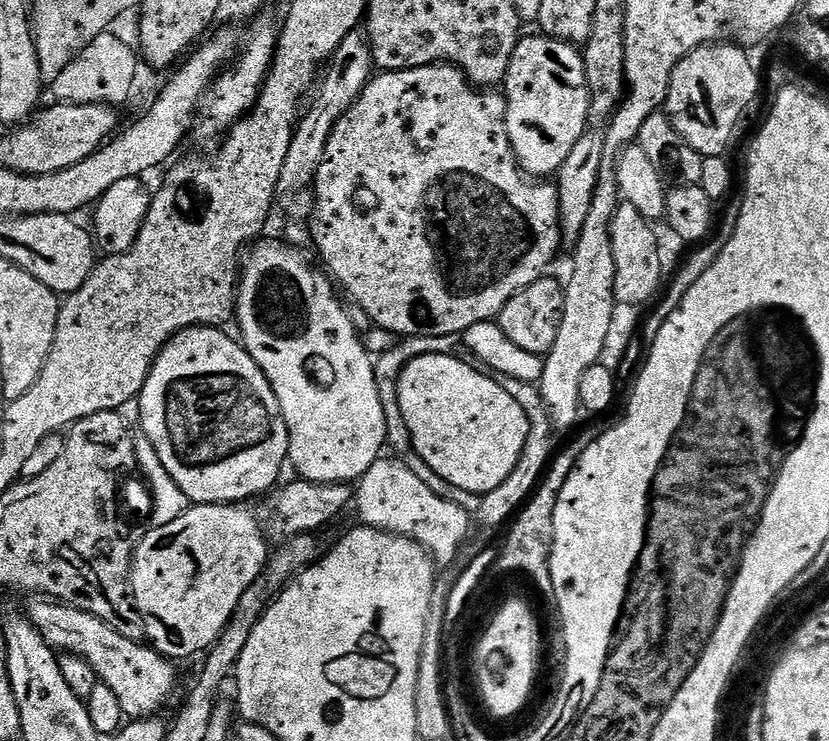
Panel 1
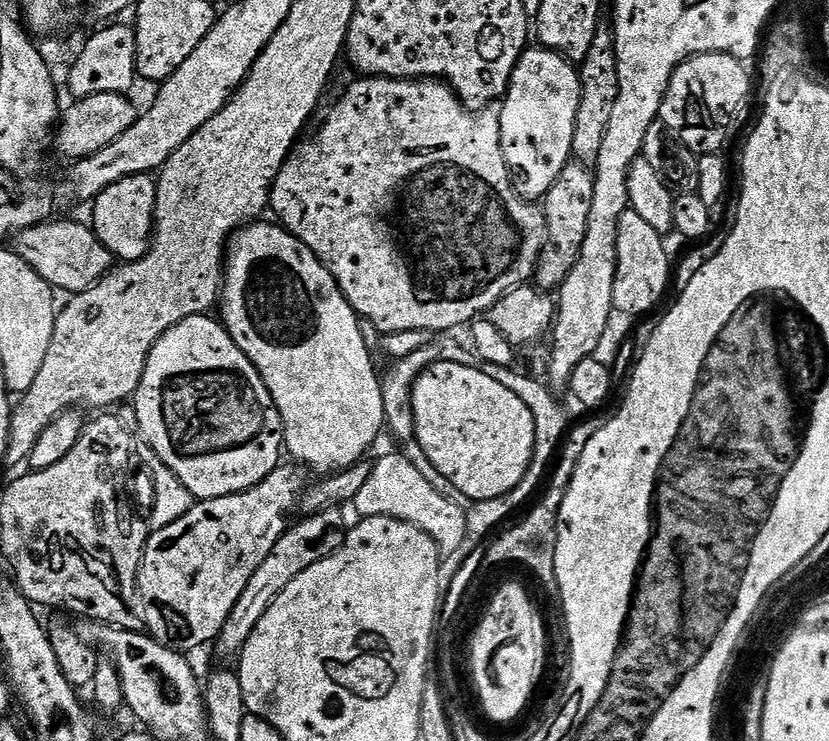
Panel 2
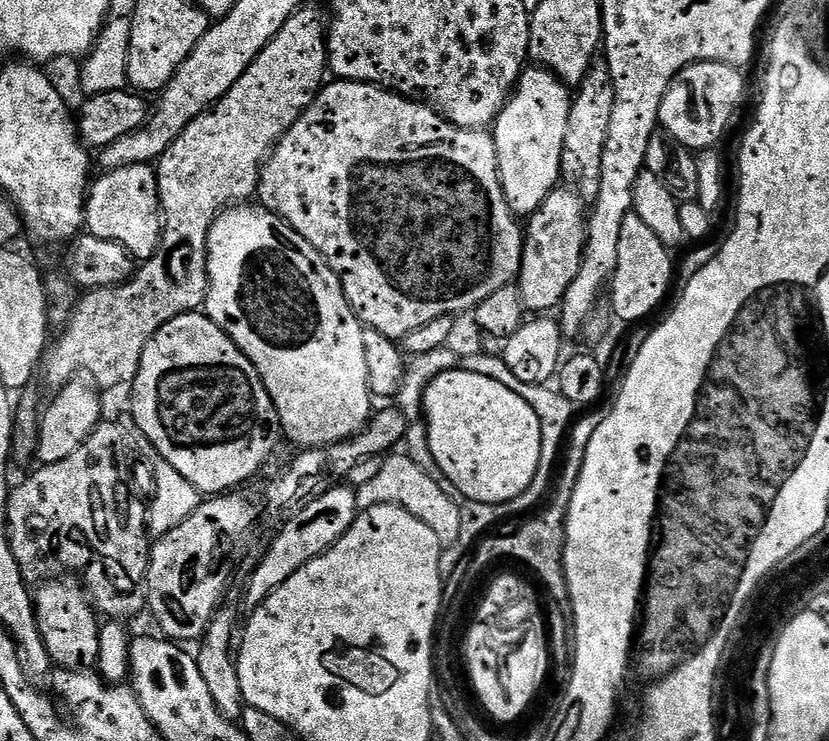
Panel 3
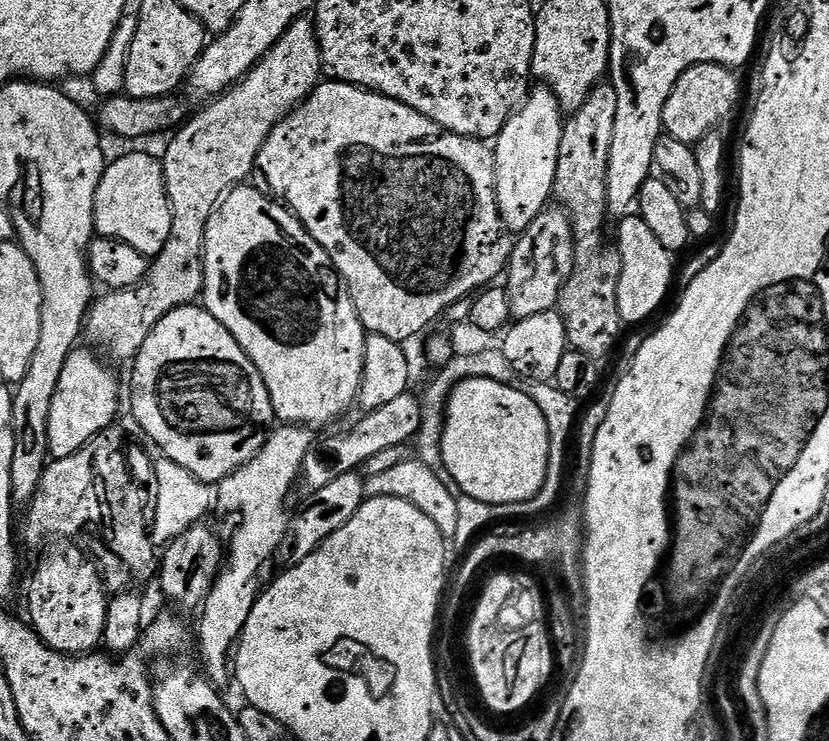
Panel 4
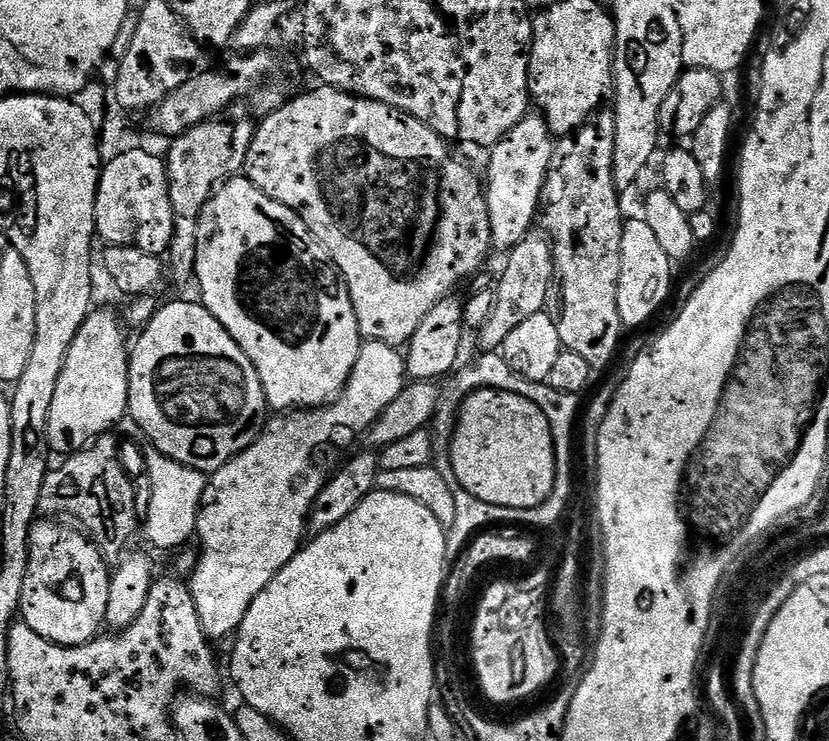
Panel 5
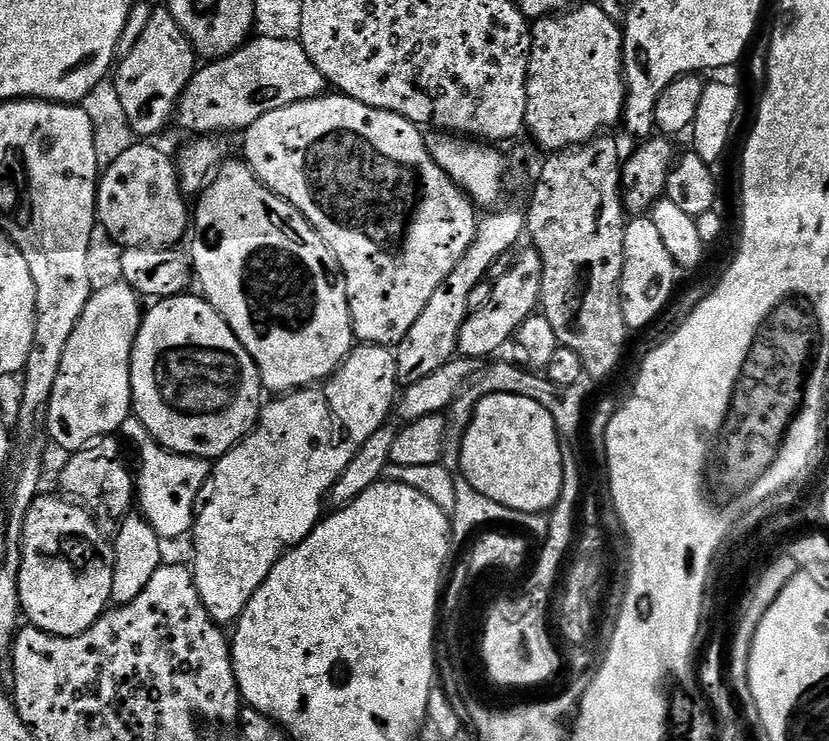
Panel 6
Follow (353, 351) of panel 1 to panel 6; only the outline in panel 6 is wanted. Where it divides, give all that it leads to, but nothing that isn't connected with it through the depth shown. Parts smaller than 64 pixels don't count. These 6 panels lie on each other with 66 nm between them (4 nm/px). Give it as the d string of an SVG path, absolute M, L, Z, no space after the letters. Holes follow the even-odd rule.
M225 159L224 163L217 167L214 175L208 181L203 192L199 193L197 204L194 204L194 219L190 224L190 240L192 236L192 248L190 255L194 269L195 279L198 281L199 291L209 304L213 304L222 314L222 318L234 330L238 342L250 354L250 358L260 371L260 382L265 389L272 394L287 394L301 388L311 388L333 376L340 369L340 364L353 350L354 337L352 335L352 319L350 318L350 302L346 294L346 282L330 246L322 242L322 238L310 226L310 222L298 209L290 206L280 196L274 195L259 178L255 176L251 168L243 159Z

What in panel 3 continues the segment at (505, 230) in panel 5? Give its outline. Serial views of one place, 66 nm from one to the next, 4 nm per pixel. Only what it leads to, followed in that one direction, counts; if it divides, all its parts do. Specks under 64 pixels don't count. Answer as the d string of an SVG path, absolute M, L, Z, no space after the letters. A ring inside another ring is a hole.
M539 66L525 67L514 95L500 112L491 129L496 144L502 190L510 210L527 218L540 209L542 202L561 183L562 142L566 142L566 122L570 118L572 96L569 85Z

